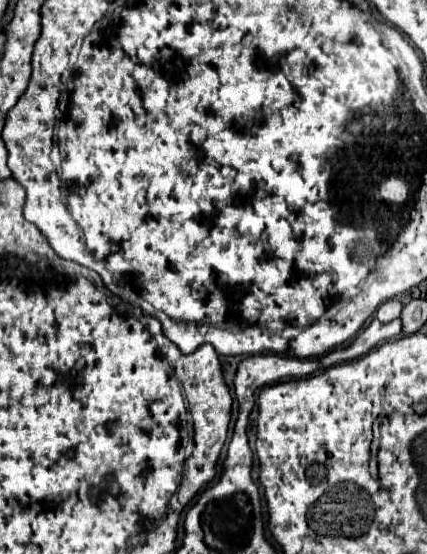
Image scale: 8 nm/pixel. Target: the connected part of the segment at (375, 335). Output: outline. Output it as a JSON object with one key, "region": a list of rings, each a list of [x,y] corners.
{"region":[[[373,320],[365,330],[359,332],[357,340],[355,340],[355,346],[349,346],[349,348],[343,348],[343,360],[351,360],[351,358],[361,358],[365,356],[369,350],[373,350],[379,342],[383,340],[389,340],[389,338],[395,338],[401,334],[401,320],[393,320],[393,322],[379,322],[379,320]]]}

